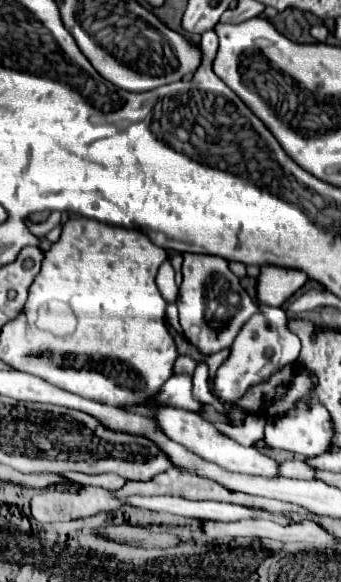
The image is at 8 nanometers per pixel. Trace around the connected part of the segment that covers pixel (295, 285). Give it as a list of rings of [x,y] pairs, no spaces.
[[[262,266],[258,276],[258,302],[282,306],[306,280],[306,274],[300,270]]]

